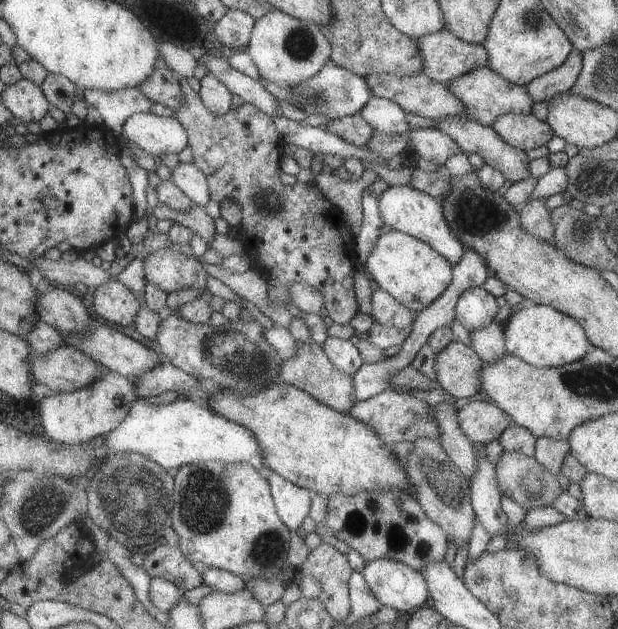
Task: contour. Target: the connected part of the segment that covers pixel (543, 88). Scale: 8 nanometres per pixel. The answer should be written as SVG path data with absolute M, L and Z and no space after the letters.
M572 48L558 67L535 77L523 86L533 103L546 102L556 94L570 90L580 73L581 57L581 52Z

